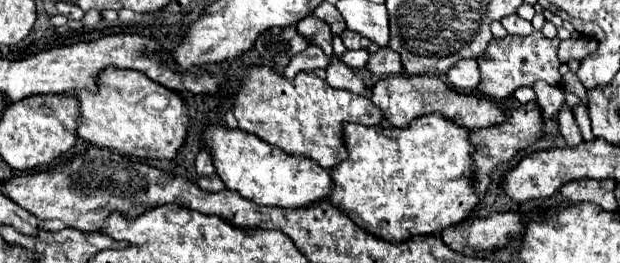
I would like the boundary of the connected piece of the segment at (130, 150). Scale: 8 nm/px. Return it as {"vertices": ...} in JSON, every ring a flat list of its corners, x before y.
{"vertices":[[129,69,103,71,97,87,97,93,77,93,81,101,77,135,81,139,139,159,173,159,177,155,189,127,189,111,179,93]]}

